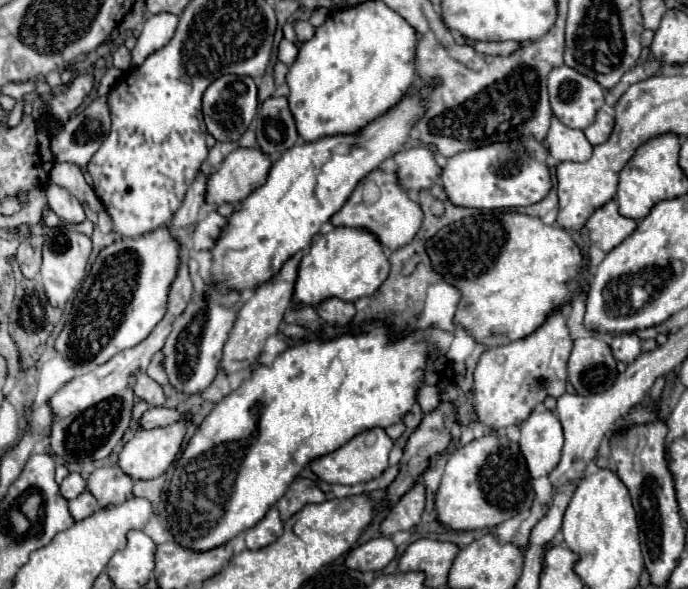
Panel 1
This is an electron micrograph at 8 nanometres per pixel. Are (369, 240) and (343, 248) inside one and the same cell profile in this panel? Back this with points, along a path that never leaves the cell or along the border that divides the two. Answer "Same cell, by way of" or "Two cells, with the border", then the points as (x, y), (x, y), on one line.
Same cell, by way of (356, 240)

